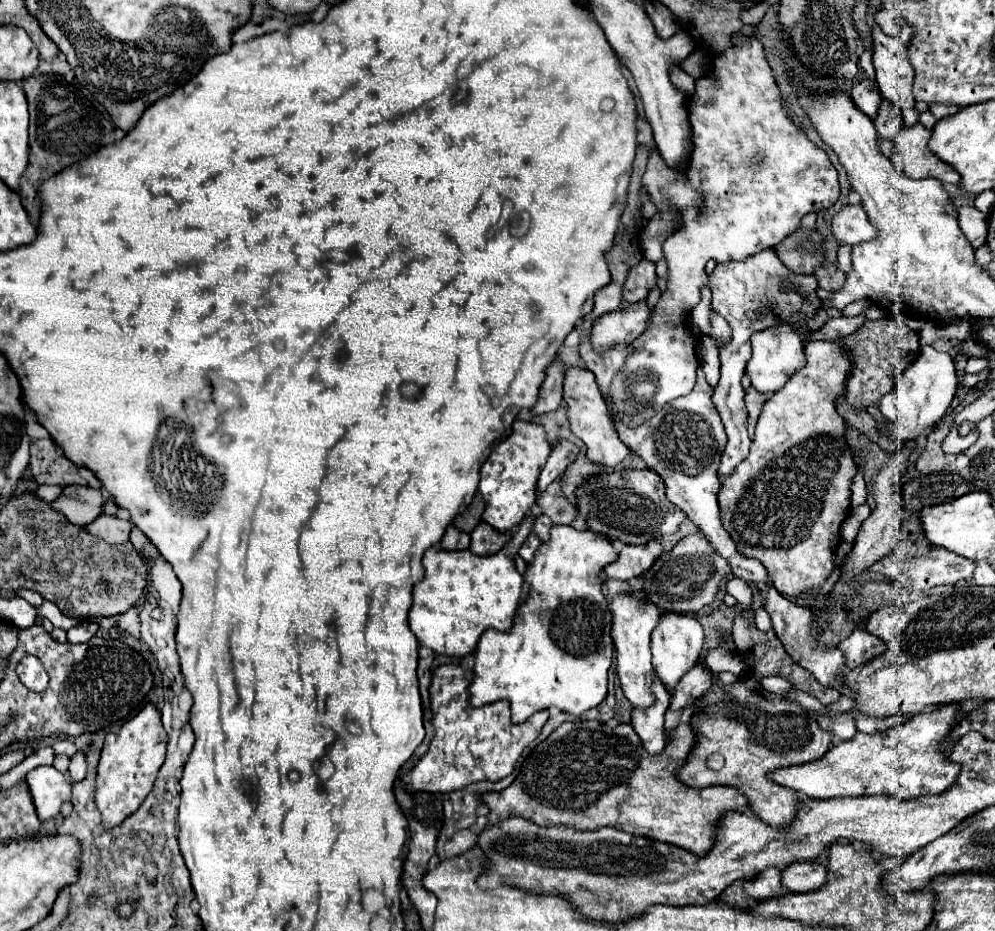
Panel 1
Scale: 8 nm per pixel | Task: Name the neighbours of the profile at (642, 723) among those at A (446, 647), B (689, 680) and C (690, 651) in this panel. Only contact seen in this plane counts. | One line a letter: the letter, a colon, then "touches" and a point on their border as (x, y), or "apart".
A: apart
B: touches (665, 714)
C: touches (663, 684)

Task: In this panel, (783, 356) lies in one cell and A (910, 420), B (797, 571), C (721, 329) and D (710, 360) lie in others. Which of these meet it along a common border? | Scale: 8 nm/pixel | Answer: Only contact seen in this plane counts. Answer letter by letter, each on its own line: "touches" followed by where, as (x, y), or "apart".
A: apart
B: touches (793, 373)
C: apart
D: apart

